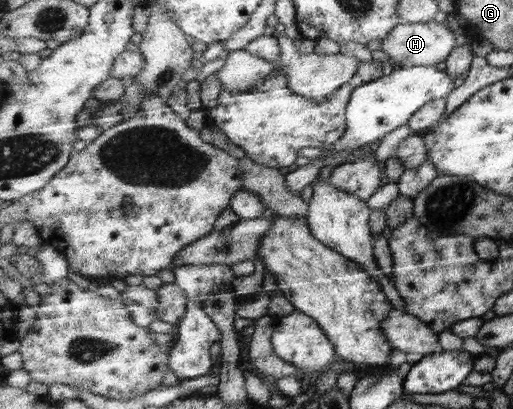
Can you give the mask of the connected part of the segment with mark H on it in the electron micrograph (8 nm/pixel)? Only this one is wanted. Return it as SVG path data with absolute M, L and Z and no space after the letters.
M432 20L425 24L398 24L390 35L382 40L381 49L390 57L395 67L410 68L441 64L451 56L456 47L456 33L448 28L448 24Z

